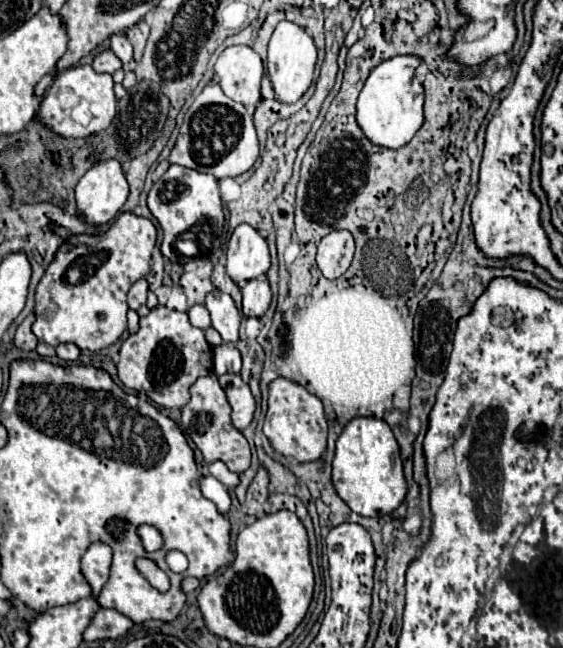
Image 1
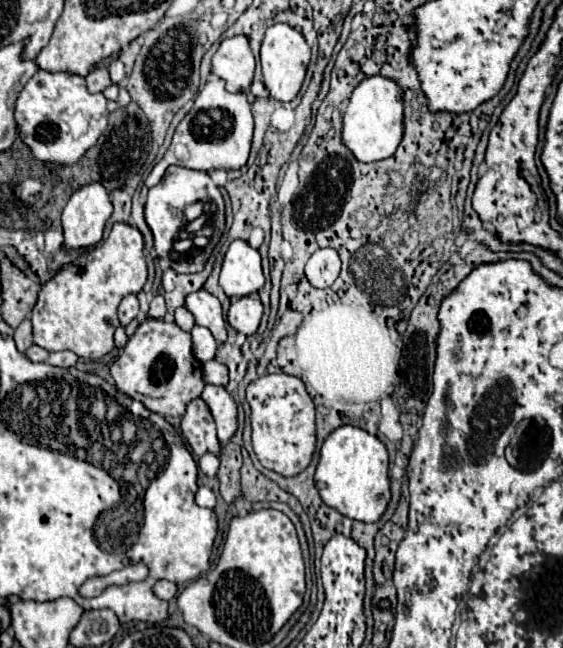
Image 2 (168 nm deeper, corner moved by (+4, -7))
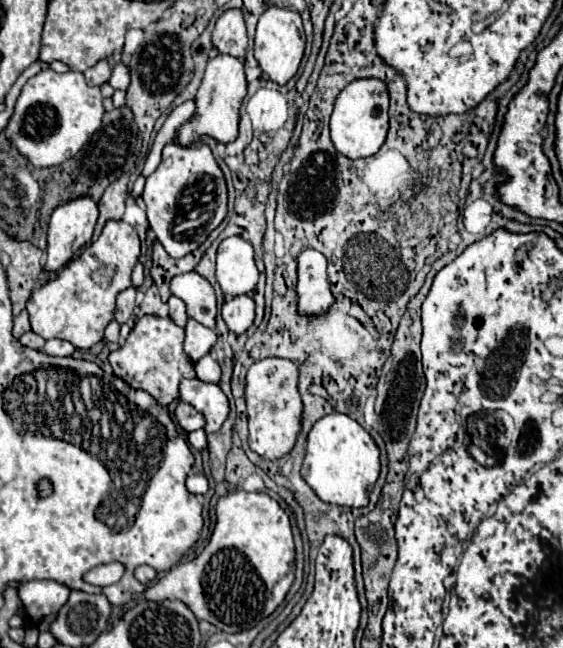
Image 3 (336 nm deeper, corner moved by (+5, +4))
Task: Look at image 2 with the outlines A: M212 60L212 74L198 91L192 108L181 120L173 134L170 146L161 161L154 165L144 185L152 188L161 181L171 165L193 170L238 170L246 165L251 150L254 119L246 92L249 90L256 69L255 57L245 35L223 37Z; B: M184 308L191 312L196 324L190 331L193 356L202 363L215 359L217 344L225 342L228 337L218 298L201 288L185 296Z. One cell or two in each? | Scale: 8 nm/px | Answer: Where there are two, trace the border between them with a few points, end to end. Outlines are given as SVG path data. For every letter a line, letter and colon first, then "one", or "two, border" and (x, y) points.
A: two, border (212, 75), (220, 77), (229, 91), (236, 92), (242, 90), (245, 92)
B: two, border (196, 325), (204, 326), (217, 343)

